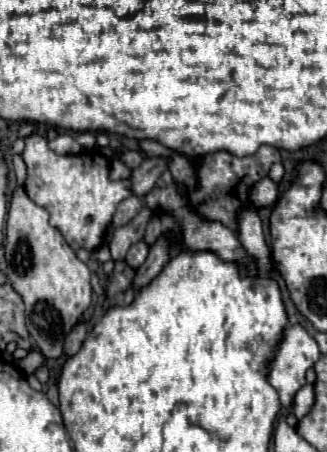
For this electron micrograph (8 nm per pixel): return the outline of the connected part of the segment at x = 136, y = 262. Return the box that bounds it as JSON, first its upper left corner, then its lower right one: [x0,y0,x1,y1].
[126,240,148,268]

